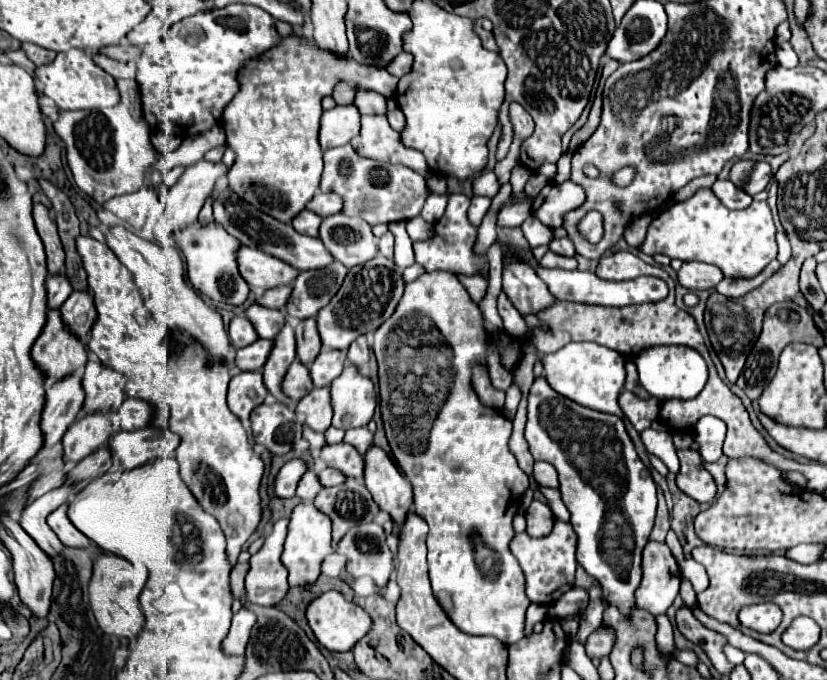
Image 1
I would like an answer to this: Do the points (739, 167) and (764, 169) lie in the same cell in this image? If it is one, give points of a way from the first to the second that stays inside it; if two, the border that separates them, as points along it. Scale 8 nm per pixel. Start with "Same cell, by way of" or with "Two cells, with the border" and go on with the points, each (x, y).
Two cells, with the border (742, 187), (743, 183), (745, 183), (745, 181), (747, 180), (749, 173), (752, 171), (754, 164), (756, 163)

